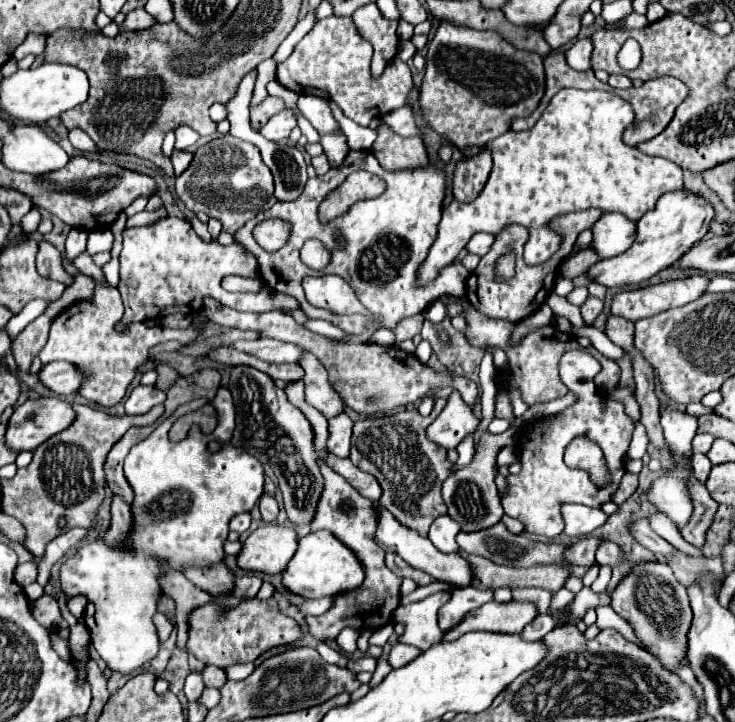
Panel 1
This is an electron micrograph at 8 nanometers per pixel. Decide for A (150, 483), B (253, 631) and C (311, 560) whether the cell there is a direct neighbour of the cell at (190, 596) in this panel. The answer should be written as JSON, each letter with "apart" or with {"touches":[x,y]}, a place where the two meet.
{"A":{"touches":[165,574]},"B":{"touches":[187,622]},"C":"apart"}

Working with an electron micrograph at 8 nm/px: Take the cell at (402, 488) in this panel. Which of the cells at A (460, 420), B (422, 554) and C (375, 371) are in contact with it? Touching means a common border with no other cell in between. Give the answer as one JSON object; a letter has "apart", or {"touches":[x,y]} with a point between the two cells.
{"A":{"touches":[431,423]},"B":{"touches":[400,521]},"C":{"touches":[385,414]}}

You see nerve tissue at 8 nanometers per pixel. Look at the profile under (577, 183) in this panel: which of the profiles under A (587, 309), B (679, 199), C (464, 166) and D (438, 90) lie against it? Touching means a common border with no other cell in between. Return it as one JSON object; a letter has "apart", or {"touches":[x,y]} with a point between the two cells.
{"A":"apart","B":{"touches":[657,202]},"C":{"touches":[486,181]},"D":{"touches":[497,136]}}

